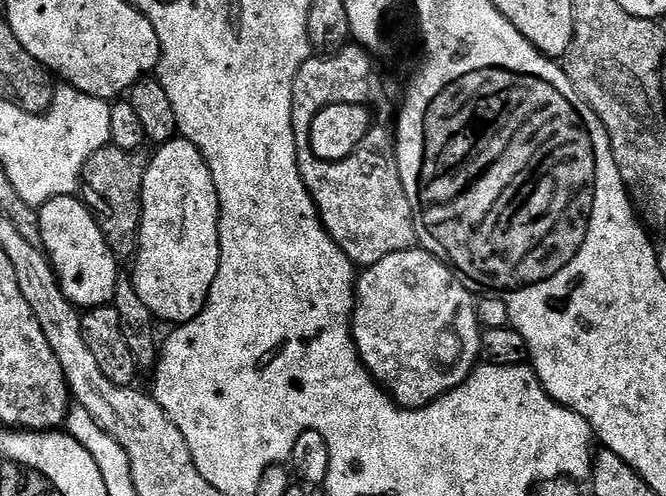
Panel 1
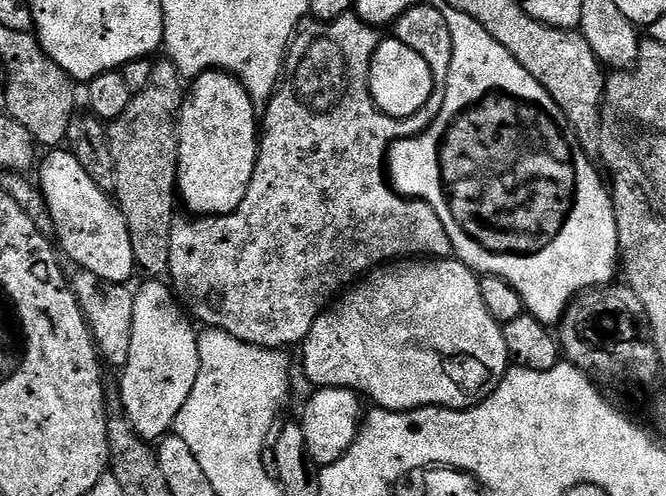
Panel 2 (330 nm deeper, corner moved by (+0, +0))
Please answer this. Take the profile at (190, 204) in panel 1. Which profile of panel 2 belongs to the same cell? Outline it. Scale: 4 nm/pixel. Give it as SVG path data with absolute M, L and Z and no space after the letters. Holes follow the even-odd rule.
M203 72L191 84L180 107L178 196L193 217L231 216L242 206L256 169L258 104L229 72Z

